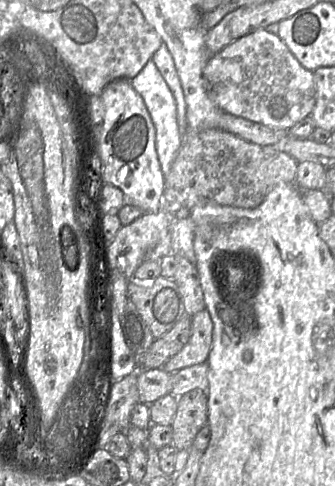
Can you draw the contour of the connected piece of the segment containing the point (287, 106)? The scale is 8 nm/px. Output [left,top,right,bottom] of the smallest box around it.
[203,29,316,130]

